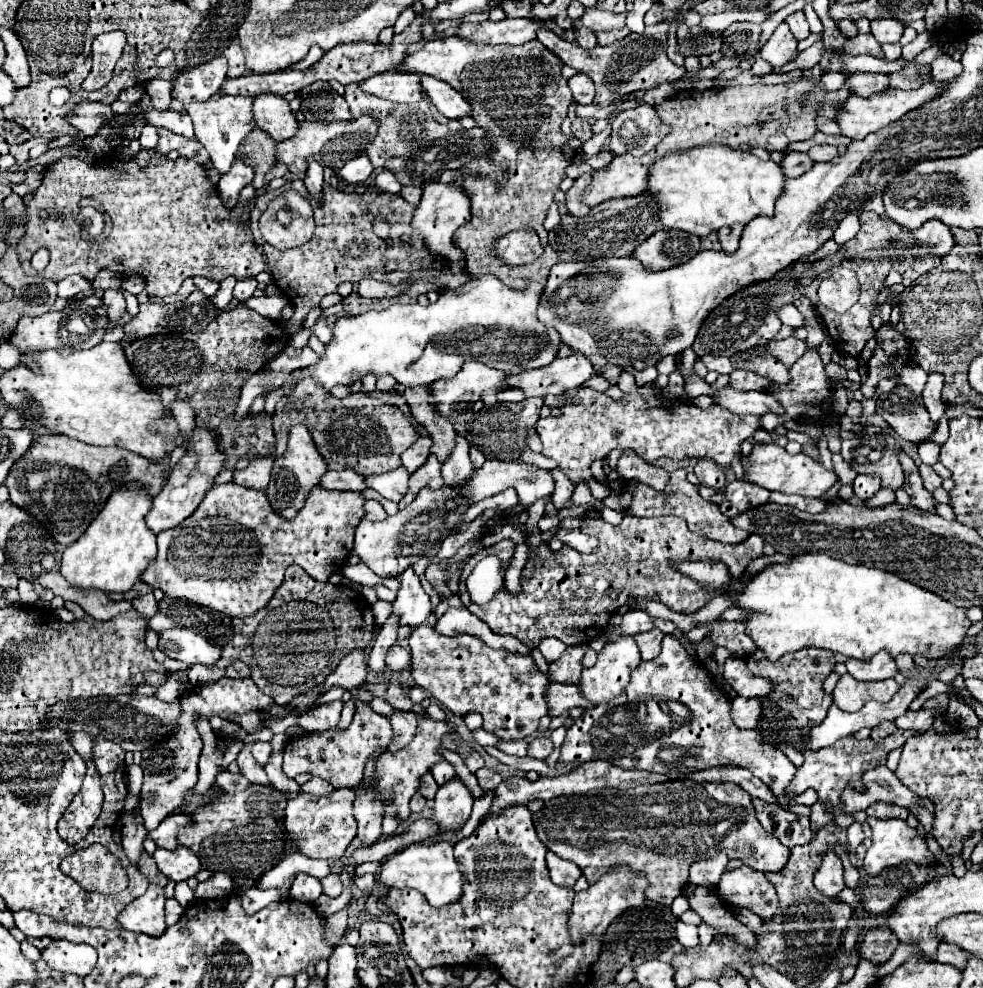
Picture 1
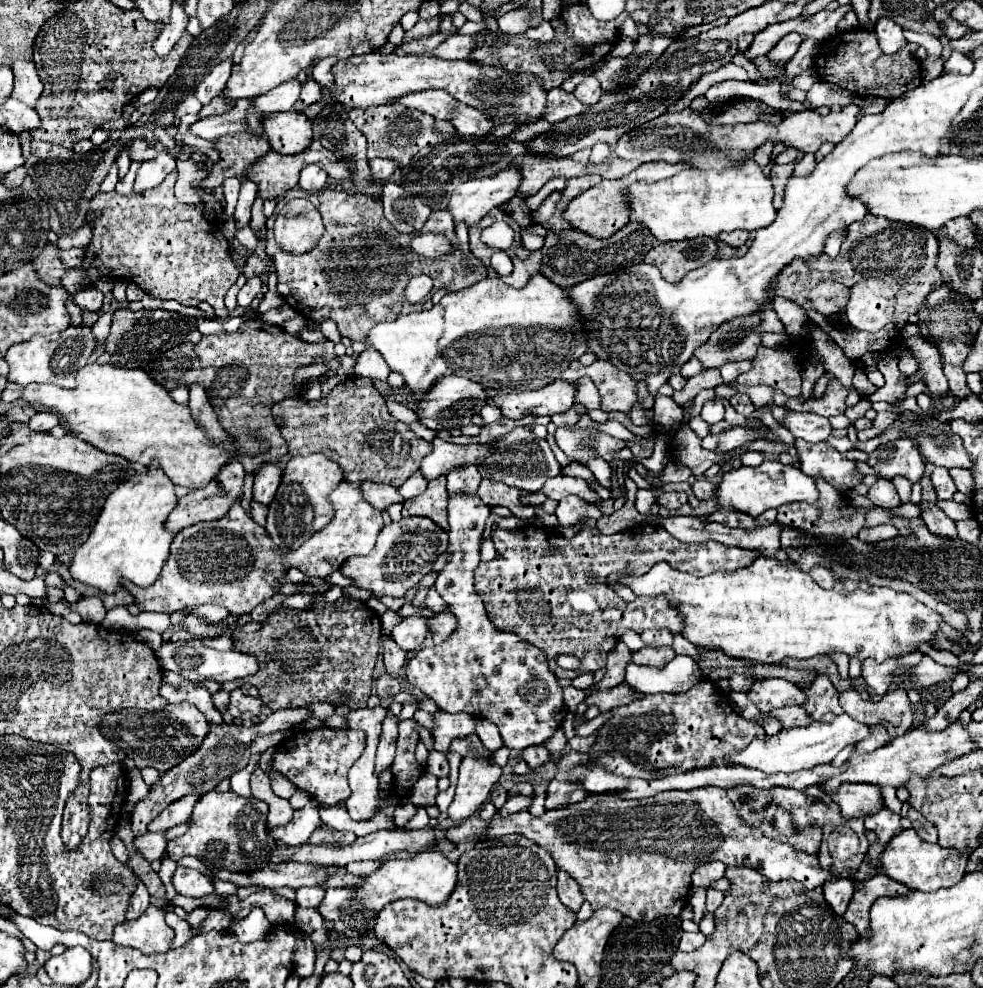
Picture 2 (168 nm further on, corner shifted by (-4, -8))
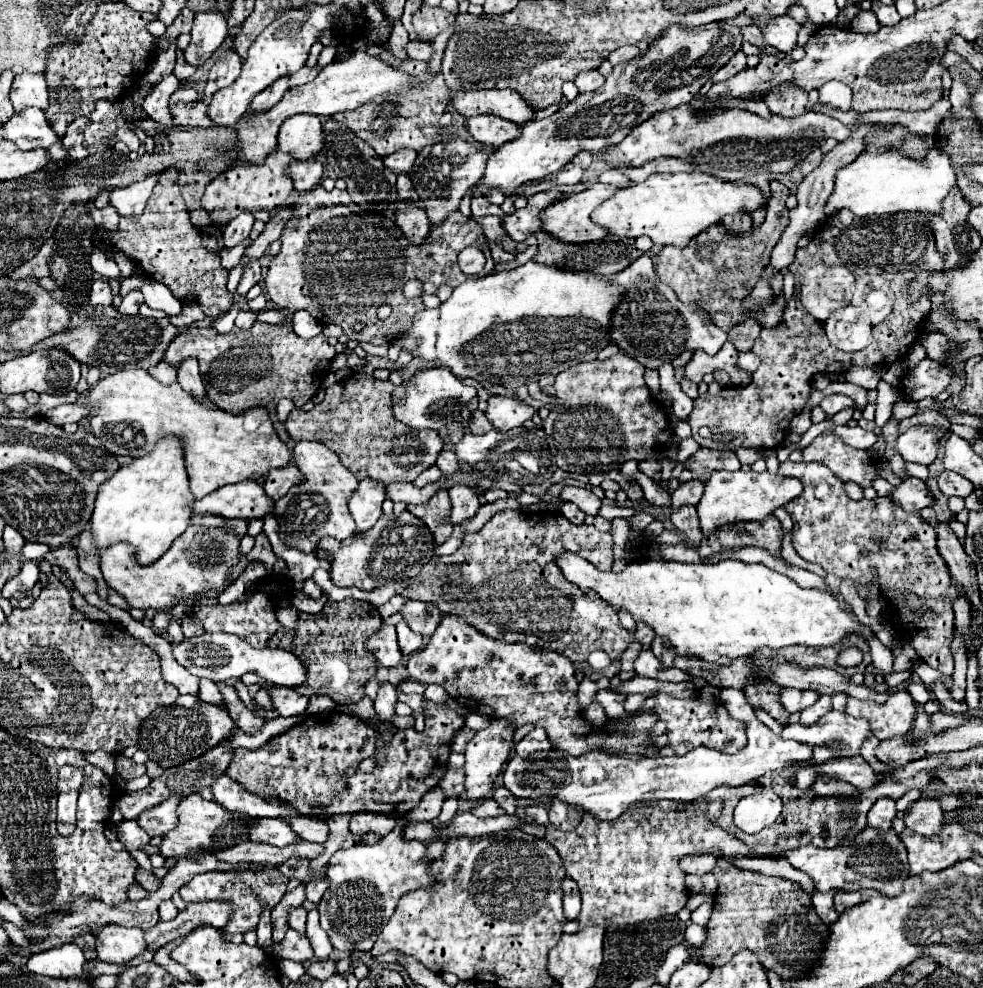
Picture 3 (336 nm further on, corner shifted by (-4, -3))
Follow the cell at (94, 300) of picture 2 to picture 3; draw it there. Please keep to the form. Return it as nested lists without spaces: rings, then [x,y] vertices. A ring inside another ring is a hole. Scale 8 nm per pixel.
[[[96,280],[90,290],[90,304],[92,306],[110,306],[112,304],[112,292],[106,280]]]

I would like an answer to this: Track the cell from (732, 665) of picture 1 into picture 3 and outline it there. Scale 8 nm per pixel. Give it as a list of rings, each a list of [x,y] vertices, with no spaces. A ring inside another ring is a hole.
[[[782,688],[776,696],[788,712],[800,712],[820,698],[818,694],[814,694],[814,690],[796,690],[796,688]]]

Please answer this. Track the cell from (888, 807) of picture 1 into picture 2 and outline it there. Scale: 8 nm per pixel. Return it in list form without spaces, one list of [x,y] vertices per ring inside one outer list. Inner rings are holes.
[[[882,807],[878,813],[866,817],[866,829],[876,833],[876,843],[870,845],[867,851],[867,855],[870,855],[871,859],[876,860],[880,853],[886,849],[886,843],[894,835],[898,835],[902,831],[902,827],[900,827],[900,815],[892,813],[886,807]]]

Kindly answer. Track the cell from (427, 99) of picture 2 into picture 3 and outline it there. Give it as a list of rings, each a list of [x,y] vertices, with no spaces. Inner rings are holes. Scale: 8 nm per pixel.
[[[458,90],[448,98],[448,106],[466,118],[476,114],[494,114],[514,124],[526,124],[534,114],[532,106],[514,90]]]

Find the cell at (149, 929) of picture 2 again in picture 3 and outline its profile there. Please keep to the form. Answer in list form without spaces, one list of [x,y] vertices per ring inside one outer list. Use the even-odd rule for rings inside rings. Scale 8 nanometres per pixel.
[[[108,924],[100,930],[96,940],[98,960],[102,962],[130,962],[134,956],[140,956],[146,950],[144,930],[138,926],[126,928],[120,924]]]

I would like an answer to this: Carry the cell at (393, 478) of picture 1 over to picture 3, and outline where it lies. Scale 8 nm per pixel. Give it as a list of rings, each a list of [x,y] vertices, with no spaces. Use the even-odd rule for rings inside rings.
[[[430,466],[428,470],[424,470],[412,484],[416,486],[416,488],[422,488],[422,486],[426,486],[426,484],[432,484],[432,482],[436,482],[438,478],[442,476],[442,472],[438,470],[438,466]]]

